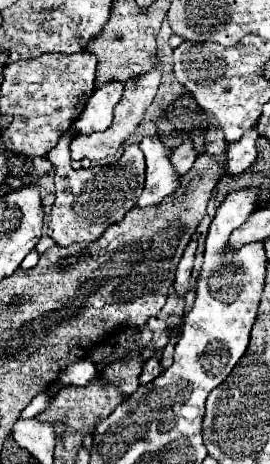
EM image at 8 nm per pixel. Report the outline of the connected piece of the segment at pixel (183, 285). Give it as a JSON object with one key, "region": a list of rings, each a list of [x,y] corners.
{"region":[[[192,237],[192,241],[188,243],[188,247],[184,249],[184,255],[182,255],[180,265],[178,265],[178,271],[176,271],[174,287],[176,287],[178,295],[184,295],[188,291],[188,281],[190,281],[190,273],[192,273],[194,253],[196,253],[196,237]]]}

